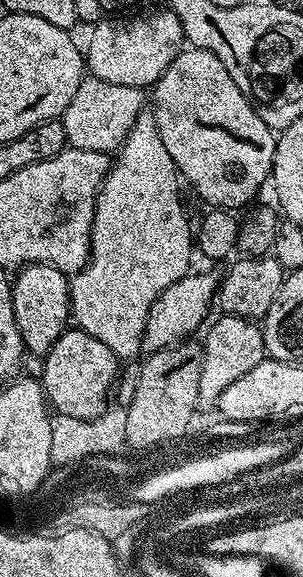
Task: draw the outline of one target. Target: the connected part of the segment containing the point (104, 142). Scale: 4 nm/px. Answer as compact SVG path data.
M91 75L80 84L74 100L64 111L62 122L67 133L67 144L90 152L111 154L128 137L128 130L138 113L145 110L145 92L138 87L112 85Z

